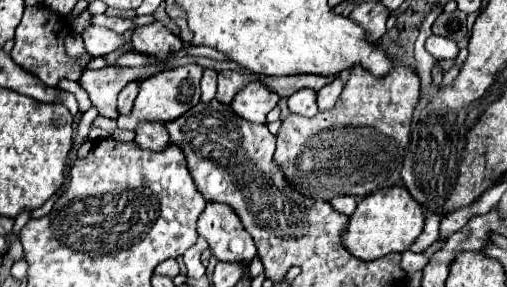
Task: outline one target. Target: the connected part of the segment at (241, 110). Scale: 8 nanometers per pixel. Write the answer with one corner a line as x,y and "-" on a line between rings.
249,82
235,94
231,108
237,116
241,116
253,124
265,124
267,114
277,104
277,100
279,100
279,96
273,90
269,90
267,86
263,86
261,82
259,84

